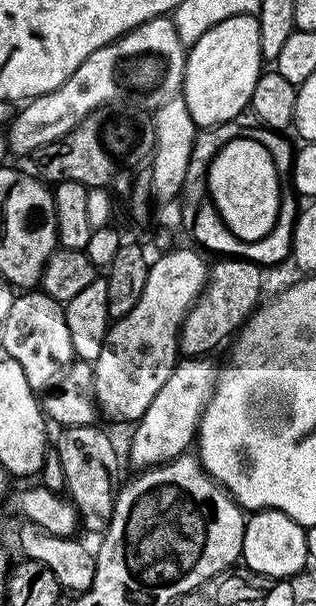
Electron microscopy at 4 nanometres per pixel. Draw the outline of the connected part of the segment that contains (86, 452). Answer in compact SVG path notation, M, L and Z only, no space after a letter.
M95 424L63 428L60 433L57 447L69 499L79 513L80 525L91 532L102 534L109 526L115 505L115 471L119 468L115 444Z

